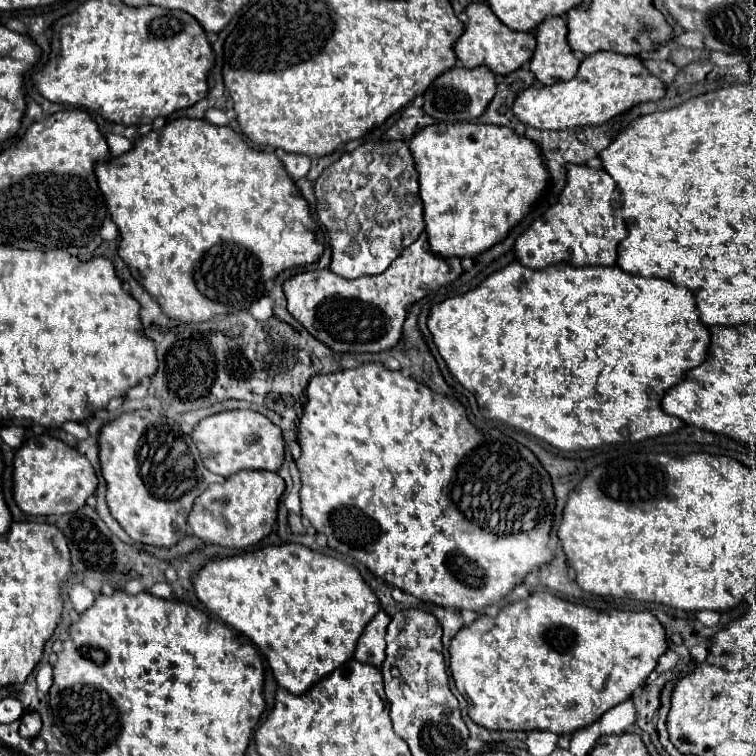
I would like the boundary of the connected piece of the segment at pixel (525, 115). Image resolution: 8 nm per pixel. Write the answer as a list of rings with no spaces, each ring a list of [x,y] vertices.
[[[598,52],[586,56],[578,74],[568,82],[554,86],[530,86],[514,102],[514,114],[520,122],[540,130],[566,130],[582,126],[602,126],[614,116],[628,112],[642,102],[658,102],[666,96],[666,86],[650,74],[640,58],[620,56],[614,52]]]

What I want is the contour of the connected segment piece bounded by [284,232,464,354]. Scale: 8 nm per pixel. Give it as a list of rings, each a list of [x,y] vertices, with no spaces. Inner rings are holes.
[[[422,232],[420,238],[410,244],[398,260],[390,264],[390,268],[378,276],[362,276],[358,280],[346,280],[336,276],[332,270],[310,270],[292,276],[284,282],[284,294],[288,298],[288,312],[320,342],[324,342],[336,354],[362,354],[362,352],[388,352],[398,346],[402,340],[402,326],[408,316],[408,306],[416,304],[424,296],[442,286],[452,284],[462,274],[460,258],[442,258],[430,250],[428,234]]]

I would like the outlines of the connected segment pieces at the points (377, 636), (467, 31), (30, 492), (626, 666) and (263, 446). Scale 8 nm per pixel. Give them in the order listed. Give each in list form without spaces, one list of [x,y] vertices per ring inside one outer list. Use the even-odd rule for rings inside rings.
[[[380,610],[370,620],[370,624],[366,626],[364,634],[360,636],[356,652],[354,652],[354,658],[358,662],[364,662],[364,664],[370,664],[376,668],[382,666],[382,662],[386,660],[386,628],[388,628],[388,624],[390,624],[390,616],[384,610]]]
[[[470,4],[466,8],[468,22],[464,26],[464,34],[458,38],[454,50],[464,68],[476,68],[476,66],[488,66],[498,76],[508,76],[510,72],[516,72],[522,64],[530,62],[534,50],[536,50],[536,36],[532,32],[516,32],[510,30],[492,10],[488,4]]]
[[[48,434],[26,440],[14,456],[14,500],[20,506],[20,510],[26,514],[34,514],[34,516],[72,514],[74,510],[78,510],[86,504],[88,496],[96,494],[96,488],[98,488],[98,476],[96,476],[92,464],[88,462],[88,458],[84,458],[74,448],[66,446],[62,440],[56,440]]]
[[[540,590],[532,592],[528,598],[508,604],[506,608],[502,608],[498,612],[496,618],[492,616],[480,616],[474,624],[464,626],[452,640],[450,644],[450,668],[452,668],[452,676],[456,682],[456,688],[460,690],[462,696],[468,696],[468,716],[488,728],[488,730],[548,730],[554,734],[572,734],[580,728],[586,728],[594,722],[598,722],[602,718],[604,712],[608,712],[612,706],[628,700],[636,690],[646,686],[646,678],[654,672],[654,668],[658,666],[658,658],[668,650],[668,642],[666,642],[666,630],[664,626],[658,622],[656,616],[652,616],[650,612],[622,612],[622,610],[610,610],[610,612],[600,612],[600,610],[592,610],[586,608],[582,604],[572,604],[566,602],[554,594],[546,594]]]
[[[230,410],[204,418],[192,432],[192,438],[206,462],[206,468],[224,478],[240,470],[278,472],[284,464],[284,436],[266,416],[252,410]]]

